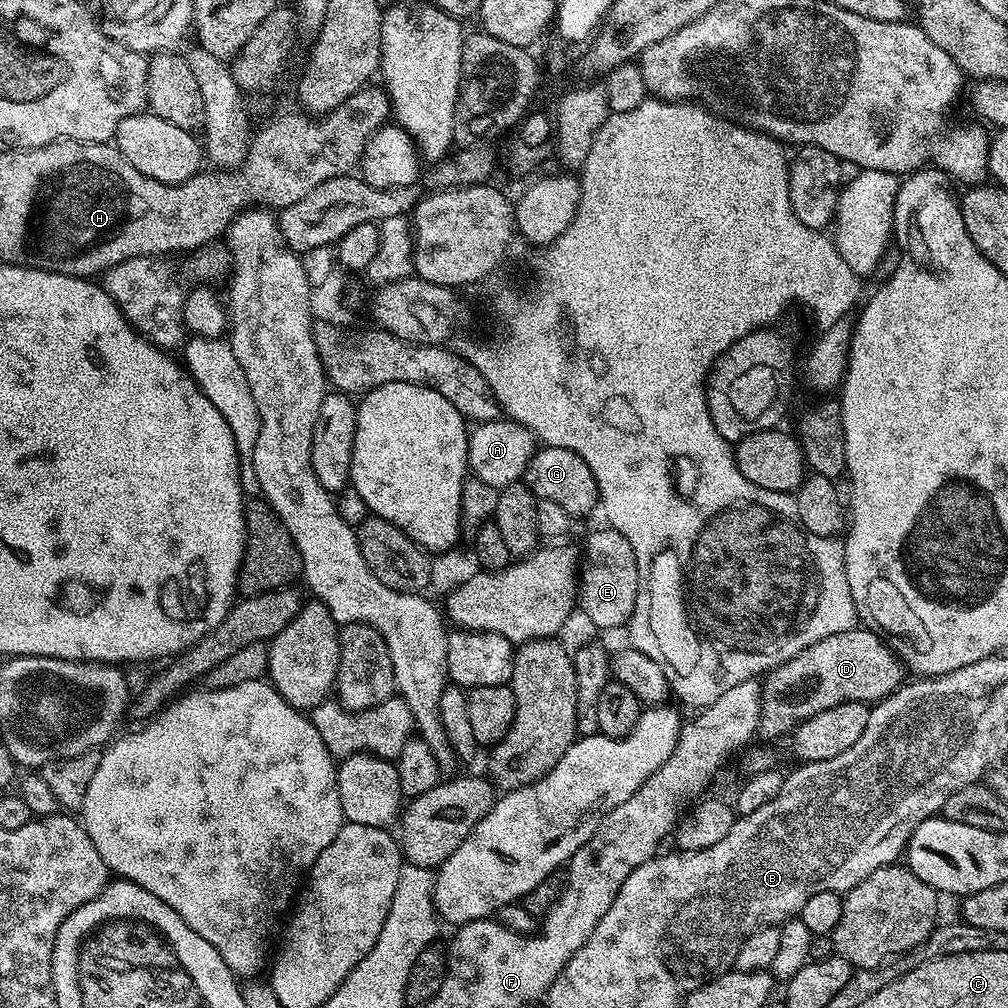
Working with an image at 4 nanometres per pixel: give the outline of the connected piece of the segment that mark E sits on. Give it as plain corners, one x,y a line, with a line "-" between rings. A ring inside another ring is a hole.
603,526
588,536
588,565
583,565
578,576
578,608
596,628
620,628
632,616
636,608
636,599
642,596
642,568
636,563
636,555
630,542
618,530

